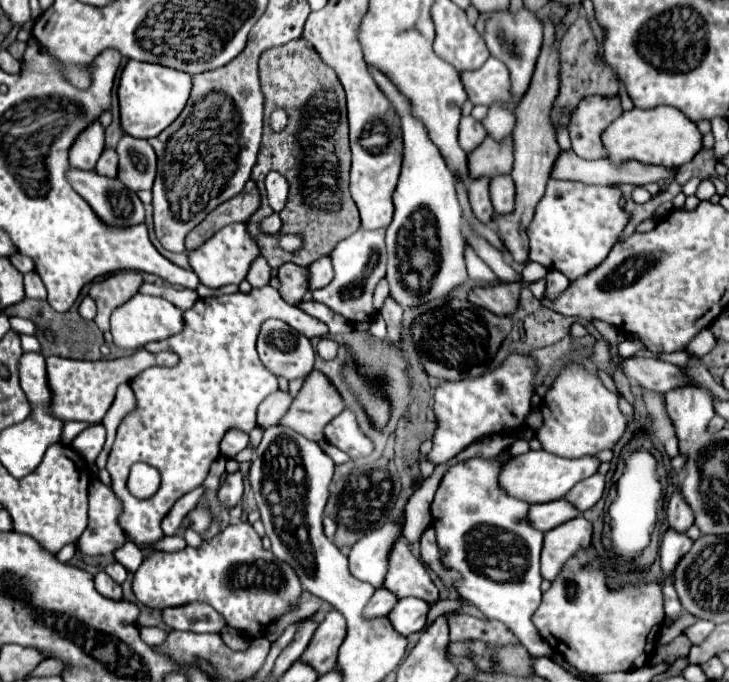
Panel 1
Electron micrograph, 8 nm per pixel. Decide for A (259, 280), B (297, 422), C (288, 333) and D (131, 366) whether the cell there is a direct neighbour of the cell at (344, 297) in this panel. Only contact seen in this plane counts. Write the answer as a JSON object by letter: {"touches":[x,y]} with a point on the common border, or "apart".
{"A":"apart","B":"apart","C":"apart","D":"apart"}

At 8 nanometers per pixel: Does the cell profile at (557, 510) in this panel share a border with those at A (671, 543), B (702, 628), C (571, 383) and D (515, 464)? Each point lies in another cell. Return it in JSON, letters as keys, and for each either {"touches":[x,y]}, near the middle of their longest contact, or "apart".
{"A":"apart","B":"apart","C":"apart","D":{"touches":[547,501]}}

